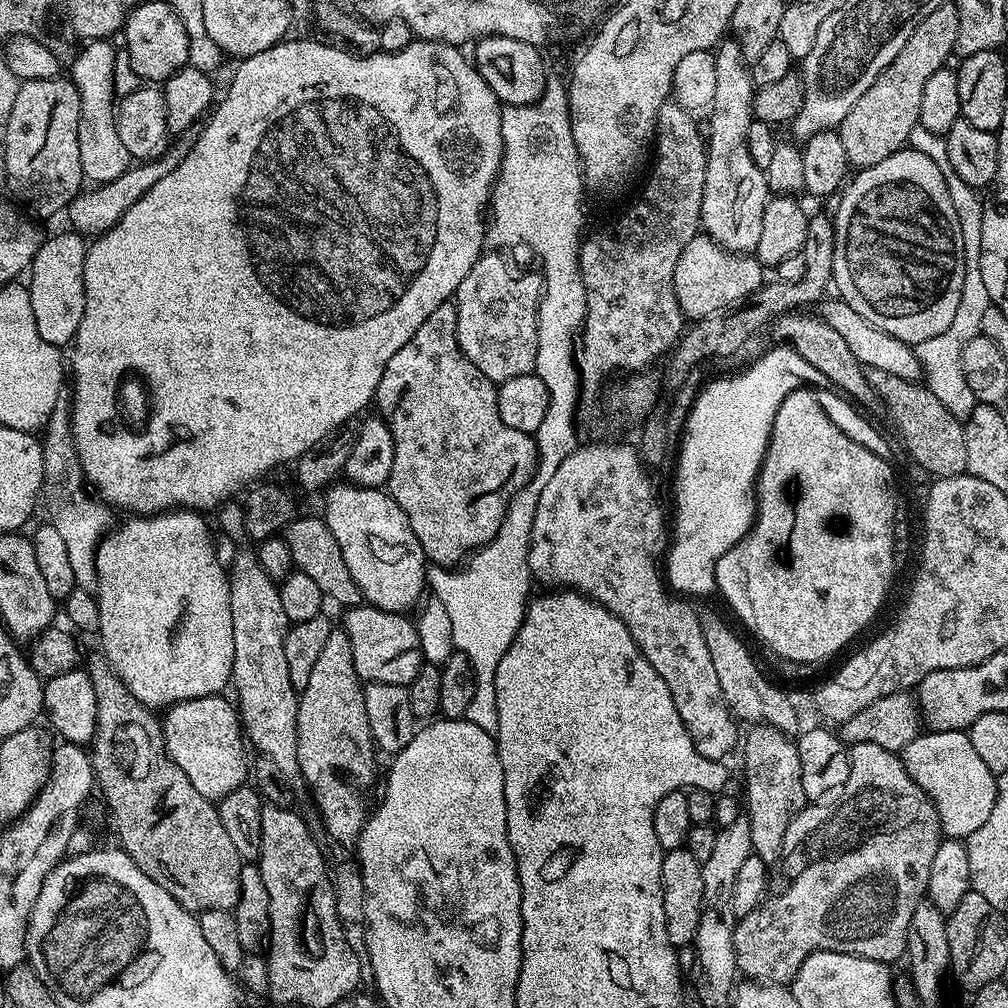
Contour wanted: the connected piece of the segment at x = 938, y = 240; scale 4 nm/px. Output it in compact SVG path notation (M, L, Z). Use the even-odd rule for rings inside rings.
M905 146L890 158L882 158L882 162L859 169L839 193L839 200L834 213L836 245L831 281L840 291L839 299L854 306L878 330L886 330L886 334L894 334L894 338L907 344L915 346L934 338L934 334L942 334L954 322L964 277L962 230L946 190L944 169L926 154Z

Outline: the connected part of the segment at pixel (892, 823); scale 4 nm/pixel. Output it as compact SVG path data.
M874 742L851 745L848 748L848 777L844 787L823 802L809 803L792 819L790 826L786 826L782 865L784 864L784 876L789 880L789 884L781 892L773 891L754 911L737 919L736 929L732 935L737 969L747 979L788 986L795 980L802 962L806 962L806 958L815 952L841 952L878 960L881 964L887 965L891 965L892 960L898 959L899 956L901 959L906 952L906 934L910 926L910 918L914 918L914 910L920 905L921 900L925 899L930 866L934 863L934 853L938 851L941 839L938 810L930 797L917 786L914 778L910 778L910 774L904 768L903 759L895 752L882 750L882 746L876 746Z

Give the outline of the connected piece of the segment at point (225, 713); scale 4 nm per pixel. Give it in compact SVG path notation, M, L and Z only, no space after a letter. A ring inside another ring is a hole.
M217 694L183 700L171 705L162 716L165 752L186 773L186 778L190 778L194 790L213 802L245 787L250 776L250 756L244 753L246 737L240 714L237 705L226 697Z

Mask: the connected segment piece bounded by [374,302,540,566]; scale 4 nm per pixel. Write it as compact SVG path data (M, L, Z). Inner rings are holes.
M452 302L438 306L438 310L434 310L434 314L430 314L430 318L426 318L426 322L422 322L422 326L418 326L414 338L410 338L410 342L406 342L406 346L402 346L402 350L398 350L398 354L394 354L394 358L390 358L390 362L386 362L382 382L378 382L374 404L375 407L380 407L378 409L379 415L390 426L390 434L394 438L394 470L390 470L386 491L392 495L394 502L398 502L398 506L402 506L402 510L410 522L410 530L414 530L425 557L433 565L455 566L486 542L490 542L494 538L494 534L498 534L498 526L502 526L502 518L506 514L508 504L514 498L514 494L530 483L536 472L536 462L540 455L536 449L535 435L522 430L514 430L512 427L506 426L506 422L502 422L502 414L498 414L496 390L497 385L490 378L486 378L486 374L482 374L482 370L478 370L478 366L474 366L474 362L470 362L470 358L466 358L466 354L458 346L456 305Z

